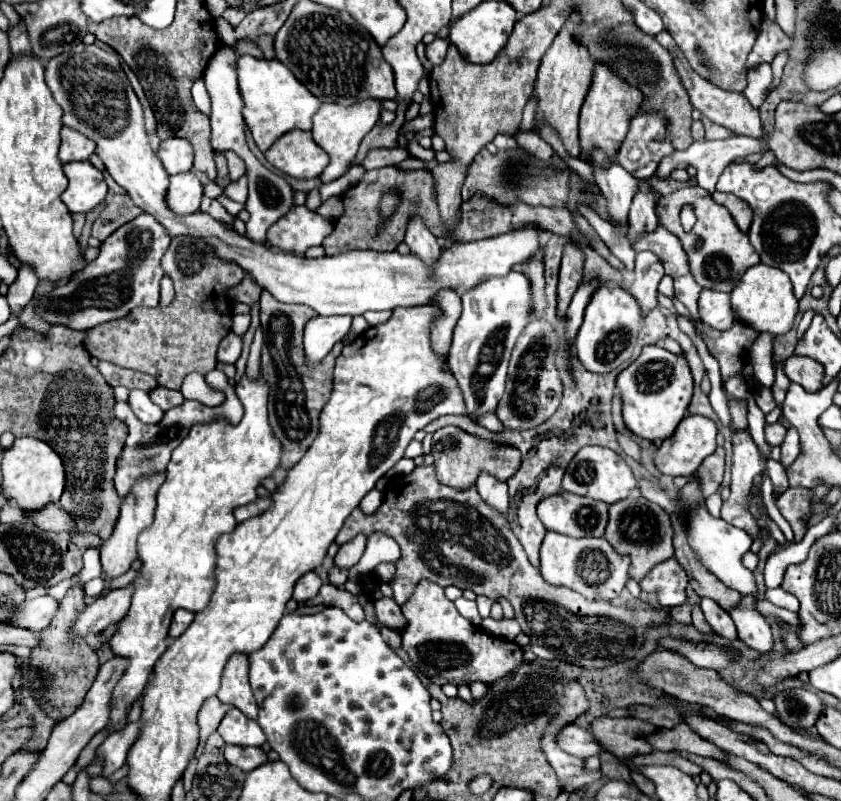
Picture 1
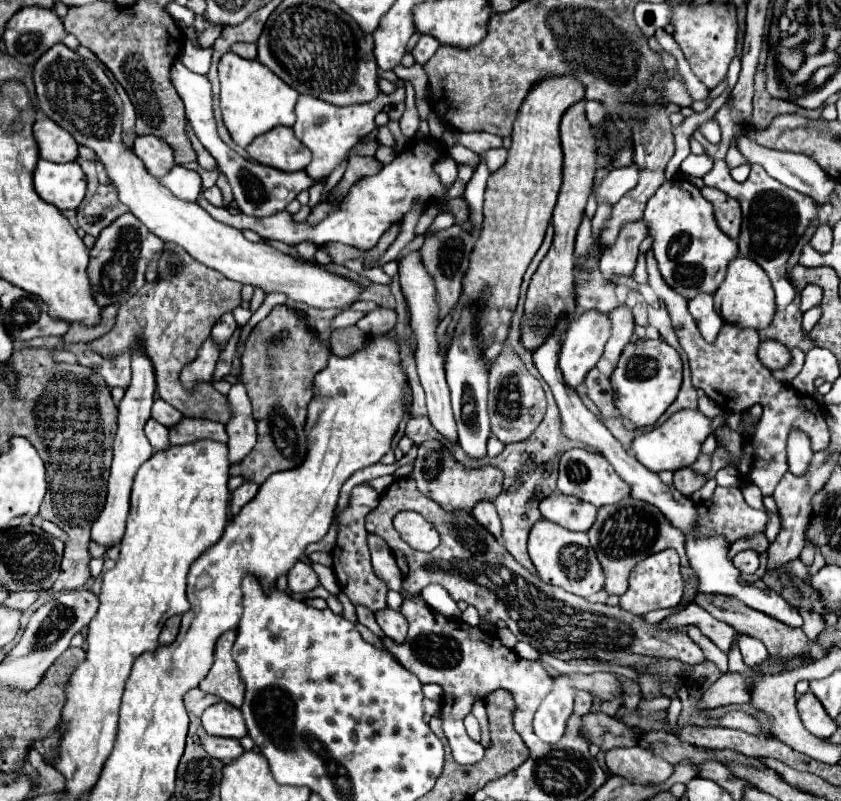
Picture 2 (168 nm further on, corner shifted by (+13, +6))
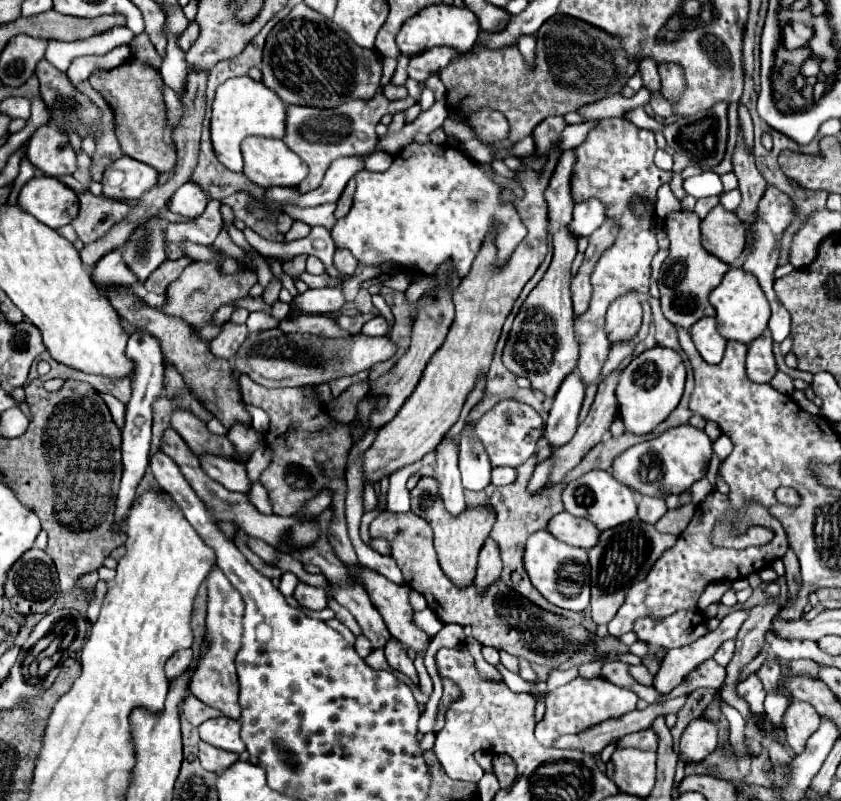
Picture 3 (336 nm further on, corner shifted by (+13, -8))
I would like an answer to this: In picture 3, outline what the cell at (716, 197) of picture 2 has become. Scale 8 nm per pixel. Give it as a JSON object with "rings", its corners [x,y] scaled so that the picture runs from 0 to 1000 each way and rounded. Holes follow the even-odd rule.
{"rings":[[[857,255],[834,275],[834,295],[838,312],[864,330],[876,327],[886,312],[886,280],[876,275],[874,265],[862,262]]]}

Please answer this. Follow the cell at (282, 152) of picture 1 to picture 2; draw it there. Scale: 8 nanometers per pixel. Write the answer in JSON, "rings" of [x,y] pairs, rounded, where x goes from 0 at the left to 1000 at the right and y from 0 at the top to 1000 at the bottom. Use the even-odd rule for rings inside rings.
{"rings":[[[329,157],[320,165],[306,170],[296,182],[294,192],[308,205],[337,212],[353,215],[370,202],[370,187],[360,182],[346,160]]]}

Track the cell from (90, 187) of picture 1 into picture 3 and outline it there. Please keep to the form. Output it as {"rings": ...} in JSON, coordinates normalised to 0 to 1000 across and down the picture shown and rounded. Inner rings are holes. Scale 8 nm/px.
{"rings":[[[39,220],[25,235],[20,255],[63,287],[82,280],[94,267],[92,240],[58,220]]]}

